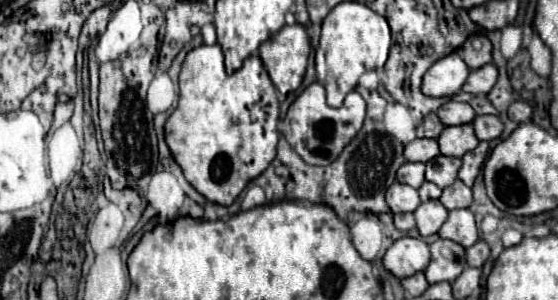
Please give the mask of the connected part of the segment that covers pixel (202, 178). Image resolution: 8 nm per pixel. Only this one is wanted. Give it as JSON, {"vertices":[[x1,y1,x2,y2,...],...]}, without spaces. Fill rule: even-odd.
{"vertices":[[218,44,198,46,188,52,180,72,180,102,178,108,166,120,164,136,174,160,184,172,184,178,208,202,230,206,248,186,248,182,252,182,270,166,270,162,276,158,276,144,278,144,276,124,278,124,276,88,270,82,258,54,246,58,242,68,236,70,232,76,228,76,224,70,224,54]]}

